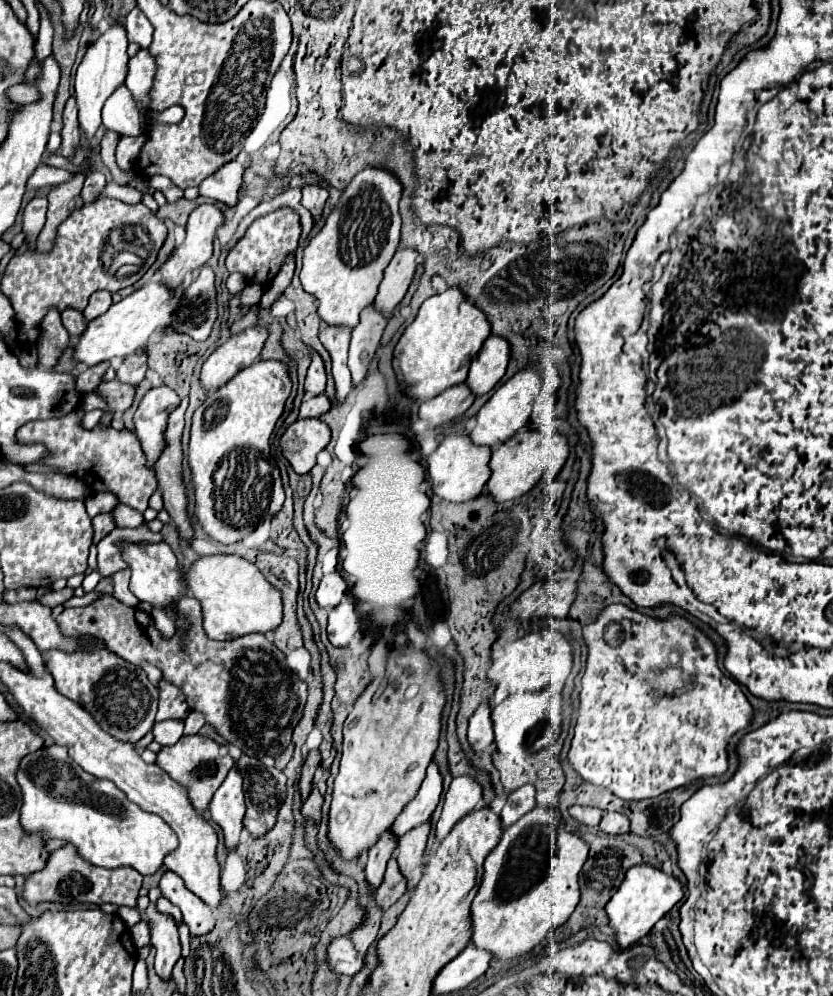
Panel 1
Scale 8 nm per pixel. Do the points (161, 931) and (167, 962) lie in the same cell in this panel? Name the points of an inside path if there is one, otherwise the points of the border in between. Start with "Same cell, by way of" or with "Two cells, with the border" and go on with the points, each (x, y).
Same cell, by way of (169, 960)

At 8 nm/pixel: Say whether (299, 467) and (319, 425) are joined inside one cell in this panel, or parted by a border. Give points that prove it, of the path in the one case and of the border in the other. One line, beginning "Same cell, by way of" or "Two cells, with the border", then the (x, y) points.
Same cell, by way of (311, 448)

